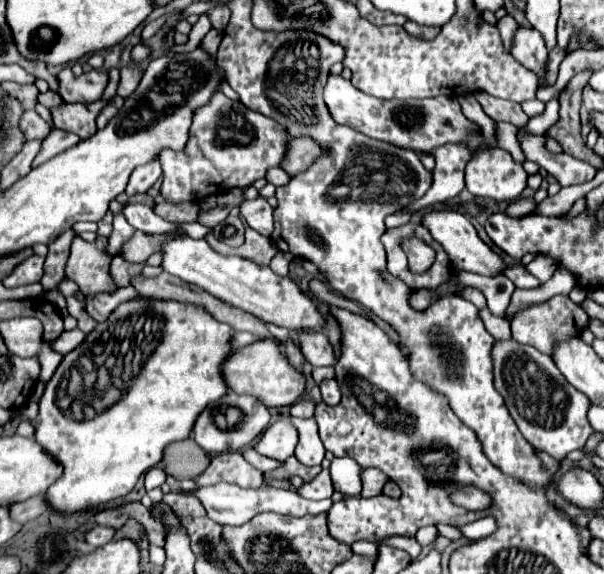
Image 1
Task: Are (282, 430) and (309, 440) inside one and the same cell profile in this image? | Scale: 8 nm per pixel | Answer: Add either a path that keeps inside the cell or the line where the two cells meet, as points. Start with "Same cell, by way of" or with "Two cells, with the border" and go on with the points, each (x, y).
Two cells, with the border (290, 418), (292, 424), (296, 427), (296, 430), (299, 434), (299, 441), (297, 441), (297, 446), (294, 455)

